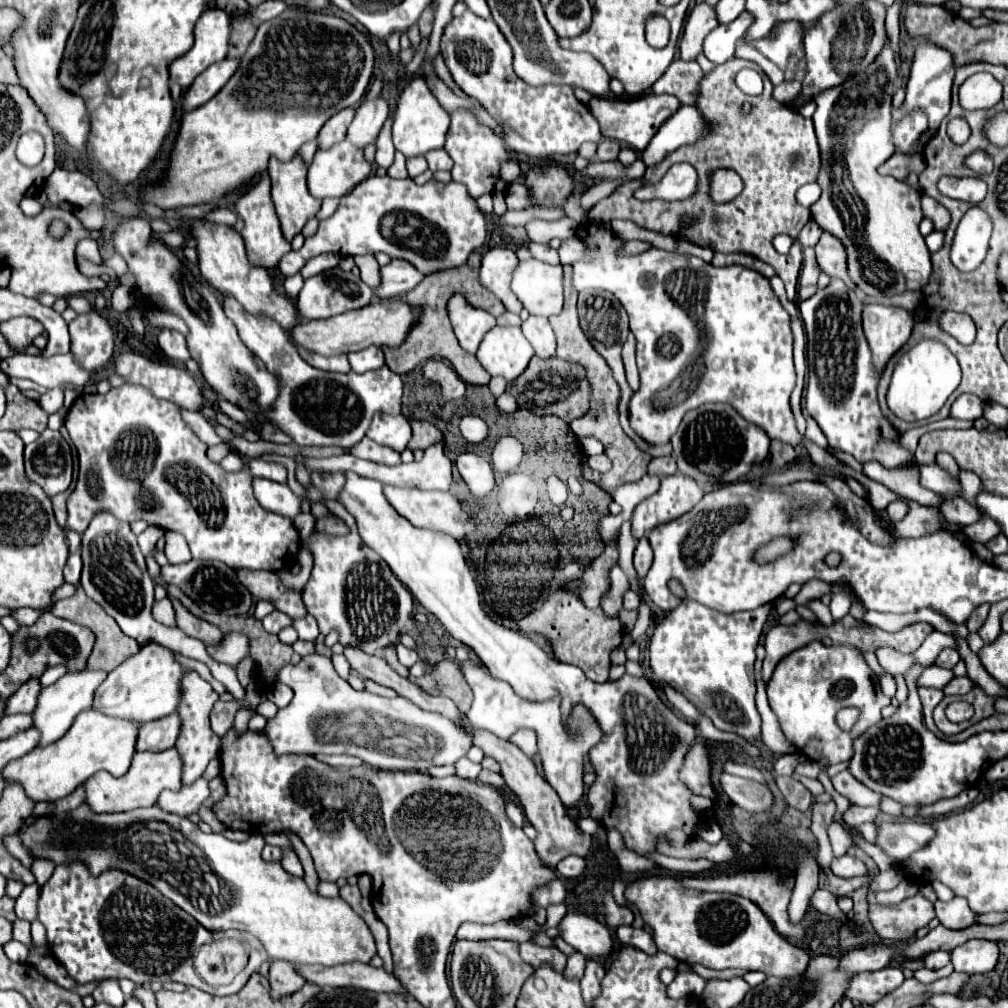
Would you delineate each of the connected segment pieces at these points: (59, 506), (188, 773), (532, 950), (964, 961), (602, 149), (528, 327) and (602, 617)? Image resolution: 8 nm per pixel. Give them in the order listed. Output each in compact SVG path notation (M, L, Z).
M70 489L68 491L64 491L64 493L60 493L60 495L54 495L52 497L52 505L54 505L54 513L56 513L56 519L58 519L58 523L60 525L66 525L66 499L68 499L68 495L70 495Z
M186 671L186 679L182 679L182 699L178 703L178 717L182 719L182 731L178 735L178 753L182 755L182 783L190 785L198 777L202 777L210 759L218 757L220 753L220 737L210 731L208 715L218 701L218 693L212 689L208 681L204 681L196 671Z
M520 943L520 957L532 967L542 967L542 963L552 963L556 971L564 971L566 955L556 947L542 947L536 943Z
M970 939L968 943L956 947L952 955L954 971L958 973L990 973L998 963L998 945L994 941Z
M602 139L602 141L598 143L596 159L598 159L598 161L614 161L614 159L618 157L620 149L622 149L622 145L620 145L620 143L614 143L614 139L612 139L612 141L610 141L610 139Z
M528 317L528 321L522 323L522 331L540 359L548 359L556 353L556 337L546 317Z
M560 589L550 593L540 609L520 619L518 631L538 633L546 637L552 645L552 653L556 659L578 665L584 671L584 675L592 681L608 681L610 651L614 651L614 647L622 643L622 635L624 635L624 629L618 619L606 617L606 613L600 607L596 609L584 607L584 603L576 593L560 591Z

